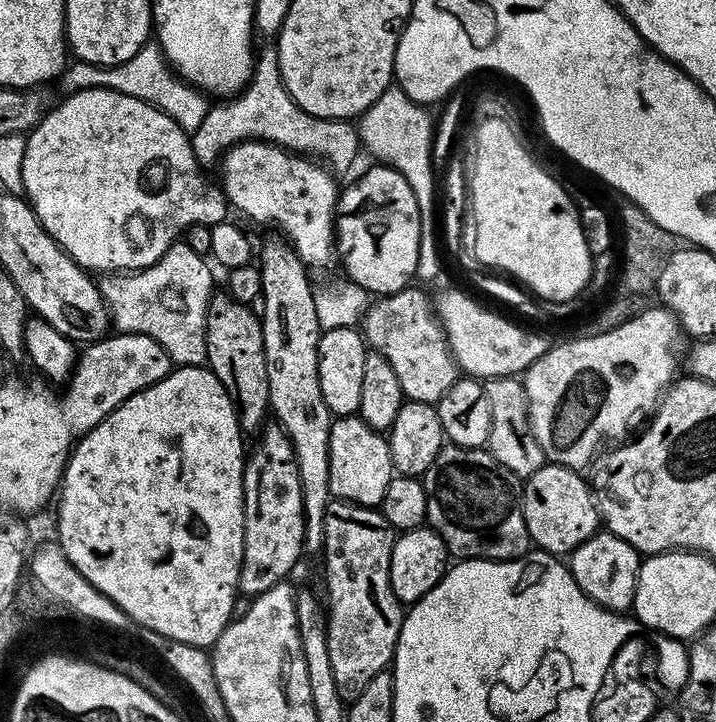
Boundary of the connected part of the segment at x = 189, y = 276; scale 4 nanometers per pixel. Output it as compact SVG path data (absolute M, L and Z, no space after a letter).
M183 242L171 244L169 248L162 254L162 258L156 264L152 264L149 268L141 268L123 274L108 274L102 280L102 295L108 305L108 315L110 324L116 332L146 332L150 338L154 338L154 342L158 342L170 354L173 365L176 366L200 366L207 361L206 354L206 338L204 337L204 327L206 326L206 310L208 309L208 298L212 280L208 277L208 263L205 257L194 254L194 250L190 250L190 246Z

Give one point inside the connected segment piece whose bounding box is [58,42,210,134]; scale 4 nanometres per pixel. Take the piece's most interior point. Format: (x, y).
(148, 76)

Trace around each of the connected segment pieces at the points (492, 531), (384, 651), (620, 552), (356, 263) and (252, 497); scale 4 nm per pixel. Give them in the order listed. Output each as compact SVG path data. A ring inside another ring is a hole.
M451 442L445 443L438 454L438 458L434 458L430 470L424 472L422 479L424 482L424 489L426 490L427 527L433 528L442 538L442 542L448 548L449 557L455 558L457 561L519 560L520 557L528 555L530 551L530 541L528 538L528 531L526 530L526 518L524 517L524 497L522 495L521 477L515 476L510 470L506 470L506 466L499 464L499 462L497 462L484 448L459 448L457 444Z
M333 499L326 506L324 519L324 580L328 583L326 598L326 625L328 627L328 649L330 666L334 666L334 682L338 682L338 694L346 702L354 701L366 682L393 663L400 628L404 625L405 609L390 586L390 554L398 533L386 522L386 518L374 508L363 508L360 504L348 504Z
M597 530L593 536L586 538L582 546L575 548L567 557L566 563L568 569L572 572L574 582L583 590L593 602L600 604L603 608L609 608L611 612L627 613L634 602L634 590L638 582L638 570L640 569L641 553L636 551L630 542L615 536L613 532L607 530Z
M375 166L368 168L348 189L339 193L336 202L336 250L339 263L344 263L347 279L362 287L369 294L375 294L377 297L389 296L395 292L401 292L403 288L409 287L416 276L416 267L418 266L418 250L420 249L420 211L418 210L418 198L414 198L414 190L404 183L404 180L398 175L396 169L387 166Z
M265 423L259 433L256 449L249 451L244 465L244 557L240 563L239 591L245 597L261 596L270 586L285 583L292 567L299 562L304 552L304 507L302 486L298 476L296 455L290 438L279 423Z

